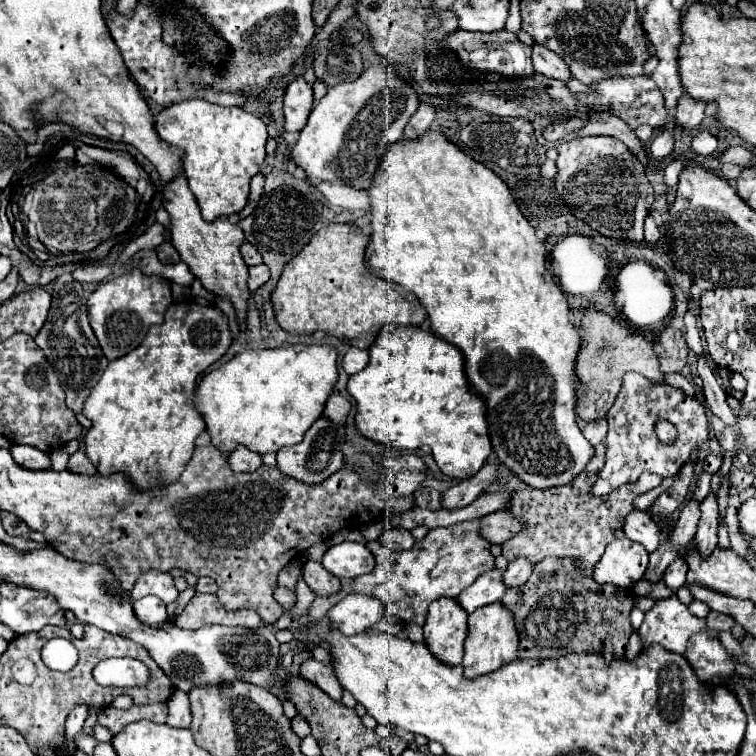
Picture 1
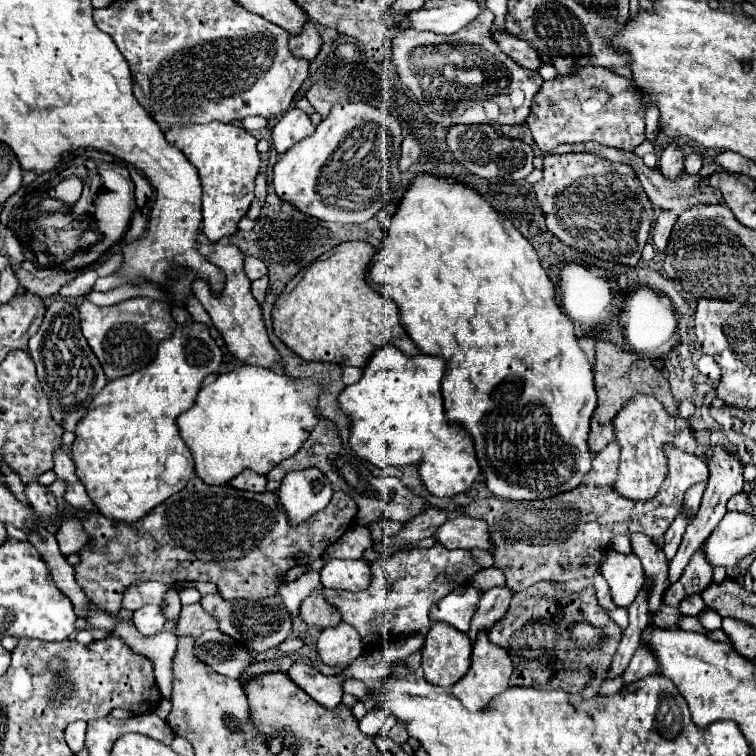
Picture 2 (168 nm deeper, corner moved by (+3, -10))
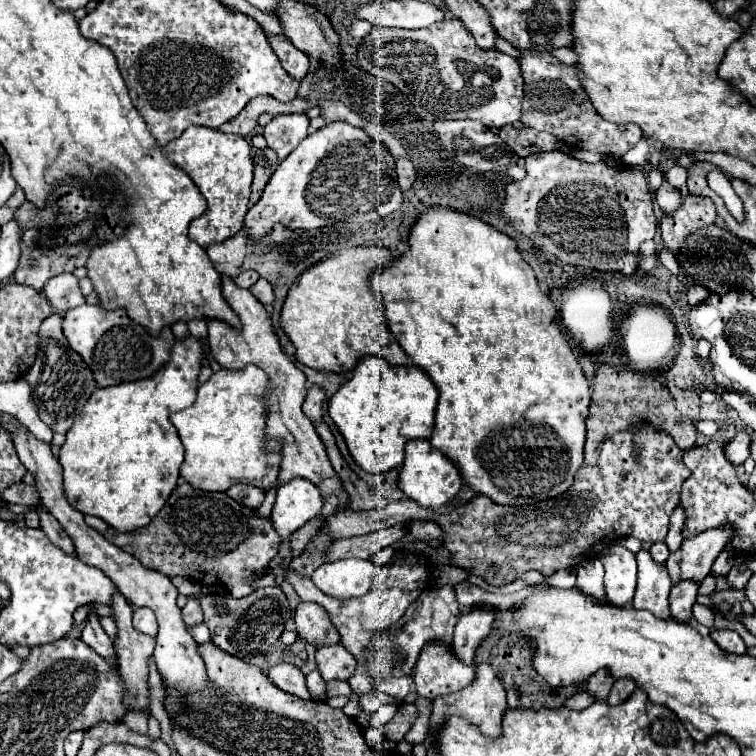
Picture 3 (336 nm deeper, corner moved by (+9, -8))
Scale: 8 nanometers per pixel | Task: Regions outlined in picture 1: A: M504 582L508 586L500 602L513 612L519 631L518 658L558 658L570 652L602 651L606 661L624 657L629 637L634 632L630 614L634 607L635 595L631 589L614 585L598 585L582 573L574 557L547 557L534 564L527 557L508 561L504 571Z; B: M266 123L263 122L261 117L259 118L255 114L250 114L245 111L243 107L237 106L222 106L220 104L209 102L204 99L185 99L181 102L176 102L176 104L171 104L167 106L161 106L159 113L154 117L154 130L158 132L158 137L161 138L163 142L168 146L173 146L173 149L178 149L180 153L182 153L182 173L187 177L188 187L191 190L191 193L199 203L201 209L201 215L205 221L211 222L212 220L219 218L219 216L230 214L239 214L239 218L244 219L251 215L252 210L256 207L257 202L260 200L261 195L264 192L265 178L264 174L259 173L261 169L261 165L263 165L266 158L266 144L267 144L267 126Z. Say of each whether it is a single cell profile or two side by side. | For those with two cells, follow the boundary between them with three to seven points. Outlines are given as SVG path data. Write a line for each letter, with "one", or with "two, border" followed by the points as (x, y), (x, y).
A: two, border (534, 565), (532, 573), (523, 583), (508, 587)
B: two, border (258, 173), (250, 180), (246, 204), (237, 213)

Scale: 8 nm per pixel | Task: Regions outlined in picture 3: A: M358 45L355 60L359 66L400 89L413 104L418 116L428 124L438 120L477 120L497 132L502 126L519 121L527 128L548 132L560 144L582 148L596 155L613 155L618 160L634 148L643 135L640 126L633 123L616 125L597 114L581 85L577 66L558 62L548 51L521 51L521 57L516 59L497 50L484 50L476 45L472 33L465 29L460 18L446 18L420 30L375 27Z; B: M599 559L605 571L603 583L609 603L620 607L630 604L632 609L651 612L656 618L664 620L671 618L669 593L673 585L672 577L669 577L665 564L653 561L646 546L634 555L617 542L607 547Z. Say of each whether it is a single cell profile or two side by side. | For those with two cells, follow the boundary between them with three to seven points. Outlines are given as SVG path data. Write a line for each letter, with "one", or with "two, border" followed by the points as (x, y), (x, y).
A: two, border (519, 59), (520, 72), (523, 78), (519, 120)
B: two, border (635, 555), (636, 585), (630, 603)

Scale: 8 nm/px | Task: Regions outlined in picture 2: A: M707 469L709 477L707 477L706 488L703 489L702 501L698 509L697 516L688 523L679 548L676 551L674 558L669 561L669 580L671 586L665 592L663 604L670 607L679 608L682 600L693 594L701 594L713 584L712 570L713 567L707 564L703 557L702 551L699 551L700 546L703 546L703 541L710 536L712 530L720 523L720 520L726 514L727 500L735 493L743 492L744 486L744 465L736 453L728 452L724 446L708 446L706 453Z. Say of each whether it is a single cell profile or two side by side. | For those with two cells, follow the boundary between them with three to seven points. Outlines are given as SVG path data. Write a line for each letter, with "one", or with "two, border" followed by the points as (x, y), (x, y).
A: two, border (698, 551), (691, 556), (679, 578), (671, 583)

